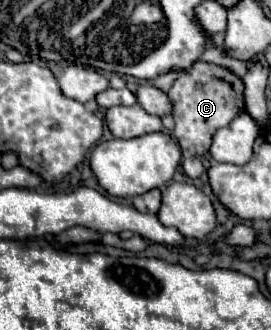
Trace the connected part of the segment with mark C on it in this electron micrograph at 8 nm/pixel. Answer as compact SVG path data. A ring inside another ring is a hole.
M196 62L188 72L180 72L176 82L168 90L168 98L174 104L174 122L176 122L174 138L182 148L184 162L188 164L186 172L190 170L190 166L196 166L196 162L190 164L192 160L198 160L198 156L208 152L214 132L218 128L228 126L244 110L242 90L244 90L242 80L228 68L216 64Z

